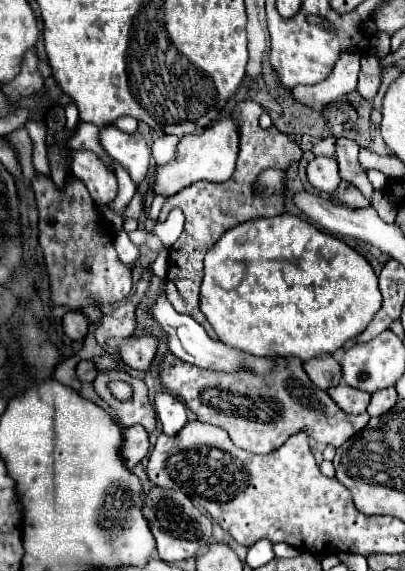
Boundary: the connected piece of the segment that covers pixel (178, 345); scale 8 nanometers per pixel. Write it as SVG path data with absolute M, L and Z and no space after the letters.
M158 294L158 298L154 300L154 304L148 308L148 316L152 320L156 320L156 324L160 326L160 330L168 336L166 344L168 344L168 350L188 362L188 364L194 364L198 368L208 368L208 370L222 370L222 372L232 372L232 370L240 370L240 368L248 368L256 374L268 374L268 370L272 370L272 360L270 358L256 358L256 356L250 356L250 354L244 354L236 348L230 348L222 342L216 342L212 340L206 330L196 322L192 320L190 316L186 314L180 314L174 310L174 306L168 302L168 298L164 294Z

